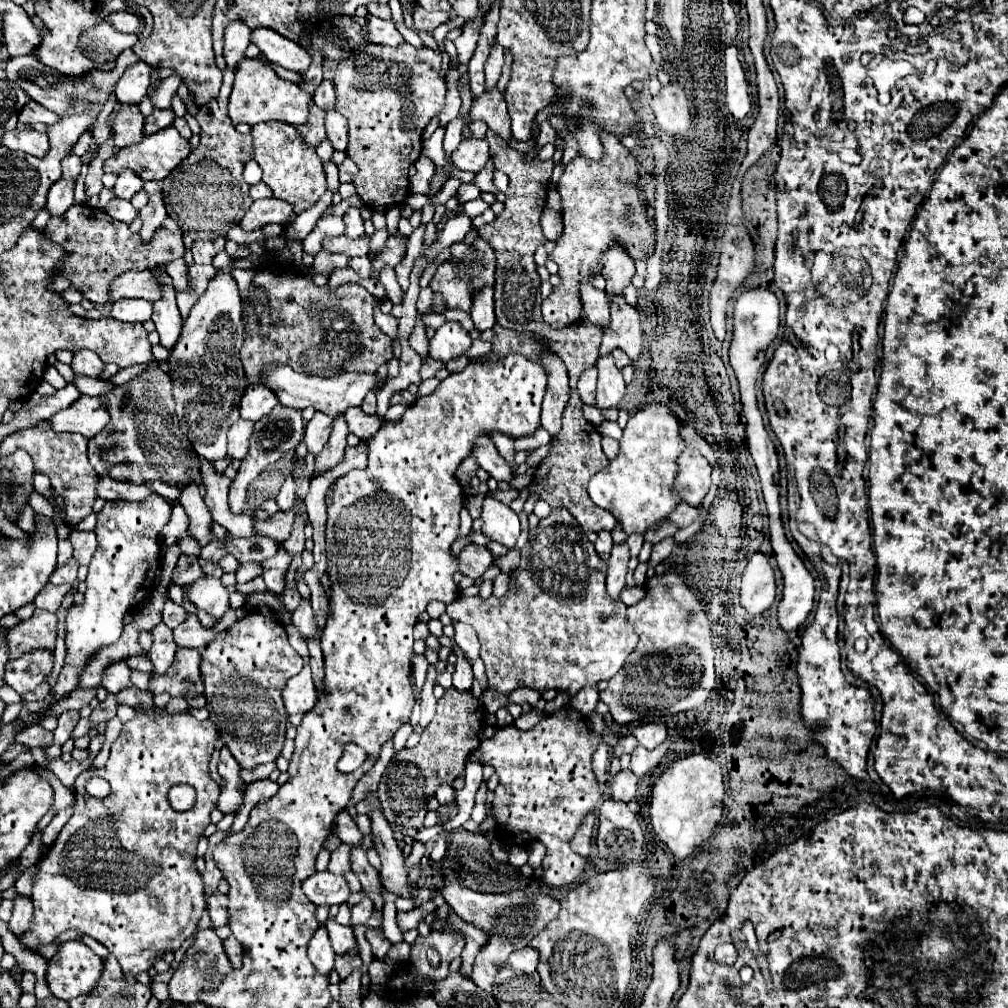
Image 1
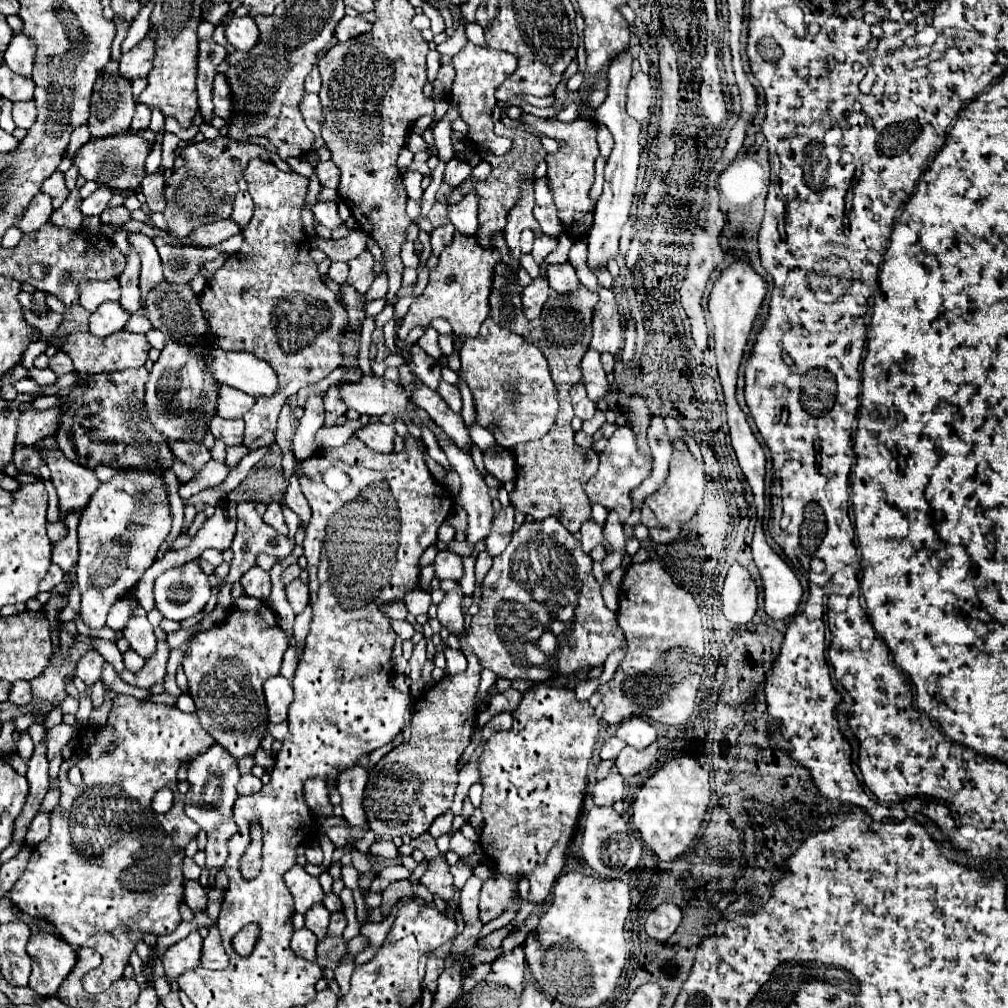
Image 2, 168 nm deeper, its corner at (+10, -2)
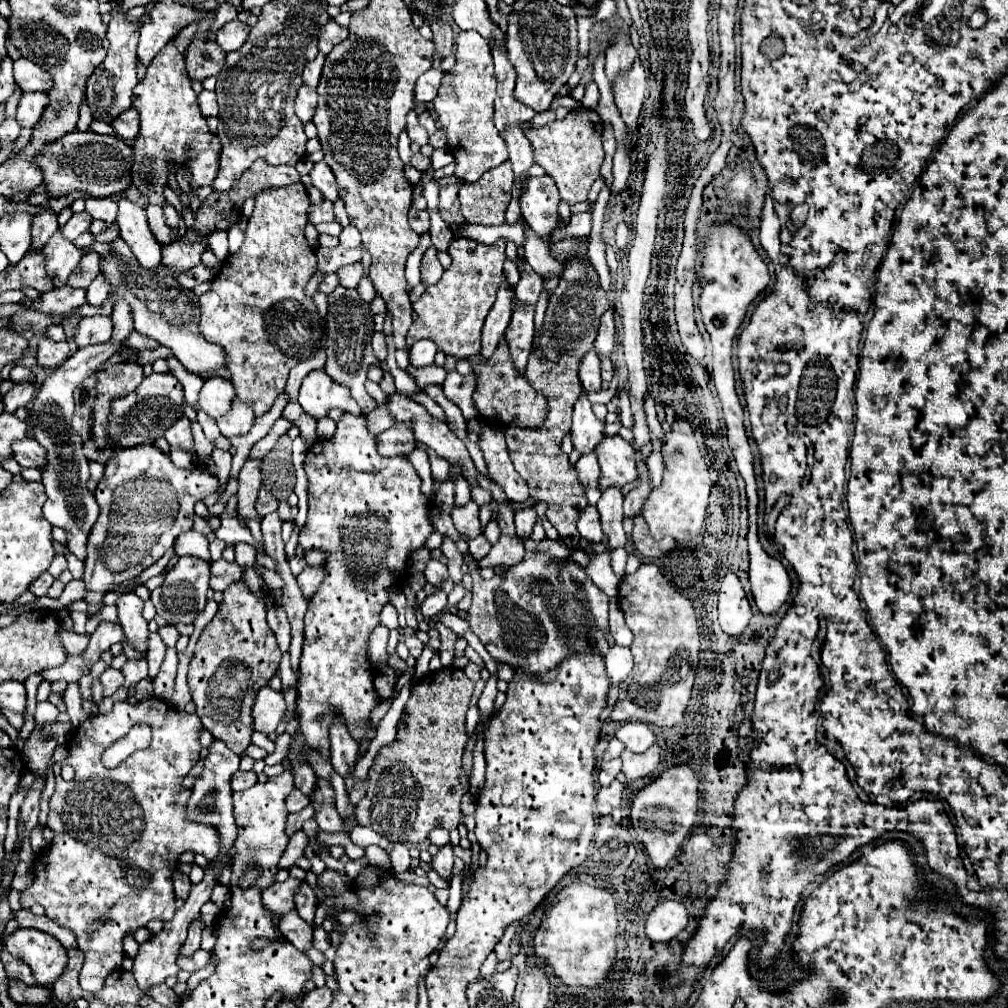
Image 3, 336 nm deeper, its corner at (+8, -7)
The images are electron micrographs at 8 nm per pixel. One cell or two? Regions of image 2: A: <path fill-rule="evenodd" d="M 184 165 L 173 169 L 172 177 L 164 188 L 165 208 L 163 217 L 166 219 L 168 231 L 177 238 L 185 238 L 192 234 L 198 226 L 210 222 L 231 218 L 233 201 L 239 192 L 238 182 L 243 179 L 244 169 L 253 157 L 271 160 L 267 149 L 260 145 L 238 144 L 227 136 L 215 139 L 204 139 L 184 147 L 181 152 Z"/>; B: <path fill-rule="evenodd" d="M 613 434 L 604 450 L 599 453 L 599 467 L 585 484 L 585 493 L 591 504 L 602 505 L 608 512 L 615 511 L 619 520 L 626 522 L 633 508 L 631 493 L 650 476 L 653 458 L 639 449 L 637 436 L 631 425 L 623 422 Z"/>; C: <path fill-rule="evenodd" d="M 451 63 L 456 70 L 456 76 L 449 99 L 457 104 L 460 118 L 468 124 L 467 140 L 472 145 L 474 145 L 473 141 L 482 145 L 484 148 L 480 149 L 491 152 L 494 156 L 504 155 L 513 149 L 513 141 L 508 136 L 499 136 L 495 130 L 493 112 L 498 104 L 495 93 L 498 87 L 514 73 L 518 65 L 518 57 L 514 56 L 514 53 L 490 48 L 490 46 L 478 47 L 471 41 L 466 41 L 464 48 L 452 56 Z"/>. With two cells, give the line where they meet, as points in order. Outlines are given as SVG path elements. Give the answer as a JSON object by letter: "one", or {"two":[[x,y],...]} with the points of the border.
{"A":"one","B":"one","C":"one"}

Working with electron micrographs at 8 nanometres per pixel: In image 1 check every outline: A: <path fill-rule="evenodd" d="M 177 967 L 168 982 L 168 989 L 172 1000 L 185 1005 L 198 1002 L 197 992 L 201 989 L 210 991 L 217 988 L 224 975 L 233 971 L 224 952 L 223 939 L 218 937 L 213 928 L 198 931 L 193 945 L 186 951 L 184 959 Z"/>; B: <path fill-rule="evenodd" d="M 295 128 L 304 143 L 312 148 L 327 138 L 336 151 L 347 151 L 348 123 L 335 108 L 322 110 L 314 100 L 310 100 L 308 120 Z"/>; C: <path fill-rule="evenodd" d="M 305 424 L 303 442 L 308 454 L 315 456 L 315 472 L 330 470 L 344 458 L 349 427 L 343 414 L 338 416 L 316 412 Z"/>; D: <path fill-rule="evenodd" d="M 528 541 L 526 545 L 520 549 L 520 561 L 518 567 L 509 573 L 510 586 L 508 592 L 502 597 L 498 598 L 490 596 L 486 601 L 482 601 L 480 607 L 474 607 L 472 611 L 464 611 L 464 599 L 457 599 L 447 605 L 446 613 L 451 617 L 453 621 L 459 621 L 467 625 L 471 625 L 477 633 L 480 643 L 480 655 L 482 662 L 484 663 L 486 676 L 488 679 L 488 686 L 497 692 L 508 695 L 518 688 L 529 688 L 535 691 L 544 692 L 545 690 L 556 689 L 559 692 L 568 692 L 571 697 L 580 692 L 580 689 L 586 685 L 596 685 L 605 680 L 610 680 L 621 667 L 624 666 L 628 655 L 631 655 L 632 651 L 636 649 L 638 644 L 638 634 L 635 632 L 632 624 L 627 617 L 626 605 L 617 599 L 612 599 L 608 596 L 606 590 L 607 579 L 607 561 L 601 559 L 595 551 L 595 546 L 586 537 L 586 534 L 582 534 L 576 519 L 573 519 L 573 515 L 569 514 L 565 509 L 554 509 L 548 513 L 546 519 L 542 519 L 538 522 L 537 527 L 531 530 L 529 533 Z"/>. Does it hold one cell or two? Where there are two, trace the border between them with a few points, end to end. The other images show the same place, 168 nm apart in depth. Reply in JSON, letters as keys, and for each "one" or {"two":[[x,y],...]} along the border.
{"A":"one","B":{"two":[[324,110],[323,124],[326,137]]},"C":{"two":[[334,417],[326,443],[317,456]]},"D":"one"}

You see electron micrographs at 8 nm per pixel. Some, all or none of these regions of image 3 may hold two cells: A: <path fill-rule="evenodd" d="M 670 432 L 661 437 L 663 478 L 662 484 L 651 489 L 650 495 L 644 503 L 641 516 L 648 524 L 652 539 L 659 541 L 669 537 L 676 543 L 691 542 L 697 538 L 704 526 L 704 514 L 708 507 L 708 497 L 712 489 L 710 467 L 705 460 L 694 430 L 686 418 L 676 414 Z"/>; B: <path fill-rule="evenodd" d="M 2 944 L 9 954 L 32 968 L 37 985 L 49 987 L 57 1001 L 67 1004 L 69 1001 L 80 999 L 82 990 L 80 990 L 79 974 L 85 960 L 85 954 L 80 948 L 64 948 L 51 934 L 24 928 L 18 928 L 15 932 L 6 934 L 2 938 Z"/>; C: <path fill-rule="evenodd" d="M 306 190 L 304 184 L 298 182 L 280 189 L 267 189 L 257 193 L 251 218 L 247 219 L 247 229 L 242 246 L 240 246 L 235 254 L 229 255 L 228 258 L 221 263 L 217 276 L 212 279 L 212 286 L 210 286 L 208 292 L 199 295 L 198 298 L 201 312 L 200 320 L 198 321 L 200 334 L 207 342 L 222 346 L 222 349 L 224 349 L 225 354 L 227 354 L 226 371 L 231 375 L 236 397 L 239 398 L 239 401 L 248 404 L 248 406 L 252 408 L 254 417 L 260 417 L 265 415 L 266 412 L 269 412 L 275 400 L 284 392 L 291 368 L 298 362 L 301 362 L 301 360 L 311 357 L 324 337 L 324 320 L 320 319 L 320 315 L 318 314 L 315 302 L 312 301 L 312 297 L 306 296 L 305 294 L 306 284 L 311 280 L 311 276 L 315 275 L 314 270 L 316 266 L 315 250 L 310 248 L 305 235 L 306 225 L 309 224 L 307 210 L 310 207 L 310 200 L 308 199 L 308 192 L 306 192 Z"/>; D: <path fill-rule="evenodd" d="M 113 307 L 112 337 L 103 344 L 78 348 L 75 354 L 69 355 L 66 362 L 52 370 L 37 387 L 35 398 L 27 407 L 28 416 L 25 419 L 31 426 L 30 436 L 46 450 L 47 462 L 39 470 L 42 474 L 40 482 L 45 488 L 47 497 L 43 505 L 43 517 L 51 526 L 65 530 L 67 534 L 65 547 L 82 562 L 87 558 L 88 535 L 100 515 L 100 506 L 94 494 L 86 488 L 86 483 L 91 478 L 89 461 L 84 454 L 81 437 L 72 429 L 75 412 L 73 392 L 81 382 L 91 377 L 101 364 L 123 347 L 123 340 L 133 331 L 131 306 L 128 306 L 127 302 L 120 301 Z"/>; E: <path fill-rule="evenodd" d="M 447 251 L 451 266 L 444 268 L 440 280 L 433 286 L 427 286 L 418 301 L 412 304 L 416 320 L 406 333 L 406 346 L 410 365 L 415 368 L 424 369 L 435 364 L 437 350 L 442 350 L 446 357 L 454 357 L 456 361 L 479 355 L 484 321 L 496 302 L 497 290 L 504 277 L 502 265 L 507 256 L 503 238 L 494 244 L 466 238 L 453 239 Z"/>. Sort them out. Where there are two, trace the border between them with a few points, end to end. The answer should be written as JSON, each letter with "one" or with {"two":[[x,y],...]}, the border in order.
{"A":"one","B":{"two":[[67,949],[67,961],[63,972],[49,987]]},"C":"one","D":"one","E":{"two":[[409,349],[419,339],[429,339],[437,349]]}}

